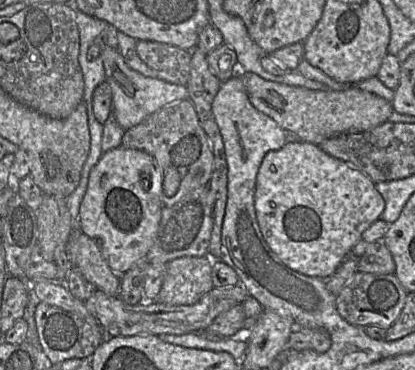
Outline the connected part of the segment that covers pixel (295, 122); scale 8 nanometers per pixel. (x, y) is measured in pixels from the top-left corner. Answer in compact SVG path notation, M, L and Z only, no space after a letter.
M245 72L241 78L256 109L276 121L287 133L293 133L298 140L316 145L339 134L370 130L387 122L394 112L389 101L358 88L310 90L268 81L253 72Z

